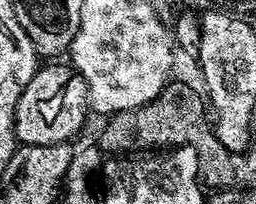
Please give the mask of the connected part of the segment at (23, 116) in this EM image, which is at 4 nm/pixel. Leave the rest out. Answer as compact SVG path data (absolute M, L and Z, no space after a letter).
M52 61L49 67L41 66L26 85L16 106L16 137L24 145L50 145L68 143L71 135L80 131L84 118L90 115L88 86L75 67Z

